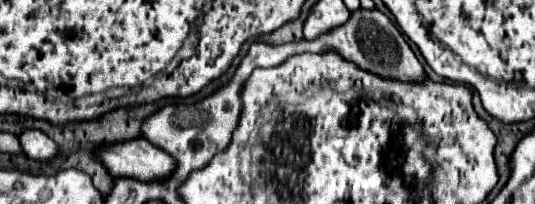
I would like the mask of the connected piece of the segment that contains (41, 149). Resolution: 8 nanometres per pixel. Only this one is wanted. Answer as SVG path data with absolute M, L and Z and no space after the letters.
M27 129L19 135L19 141L23 145L23 151L29 155L29 159L37 159L37 161L49 161L57 155L57 145L55 141L51 141L45 133L35 131L35 129Z

